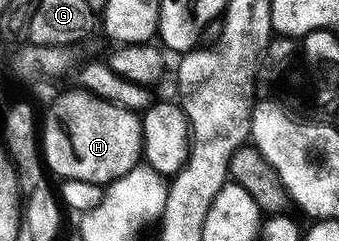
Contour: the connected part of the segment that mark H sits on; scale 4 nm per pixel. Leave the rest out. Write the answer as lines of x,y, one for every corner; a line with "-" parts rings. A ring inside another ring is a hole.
84,88
59,95
41,128
42,157
46,167
62,179
79,179
106,186
140,163
144,153
142,117

